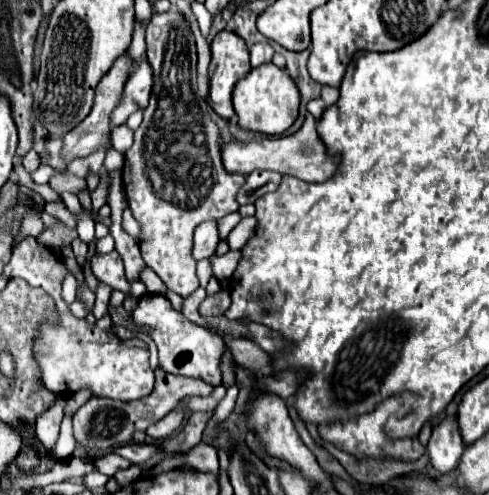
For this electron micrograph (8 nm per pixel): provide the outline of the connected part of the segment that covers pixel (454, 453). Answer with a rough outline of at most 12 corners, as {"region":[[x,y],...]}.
{"region":[[454,418],[432,430],[426,450],[436,476],[456,470],[464,442]]}

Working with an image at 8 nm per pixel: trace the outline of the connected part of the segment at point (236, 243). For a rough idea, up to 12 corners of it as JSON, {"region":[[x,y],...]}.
{"region":[[242,218],[226,238],[230,250],[240,250],[254,234],[256,218]]}

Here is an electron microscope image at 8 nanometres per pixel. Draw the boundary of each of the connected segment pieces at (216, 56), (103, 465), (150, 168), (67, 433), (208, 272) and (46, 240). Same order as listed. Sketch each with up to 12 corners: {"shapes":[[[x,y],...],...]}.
{"shapes":[[[222,30],[210,50],[210,106],[230,120],[234,86],[252,70],[238,34]],[[110,452],[94,459],[96,472],[114,476],[130,466],[126,458]],[[174,10],[146,26],[150,104],[122,182],[144,262],[182,298],[192,234],[238,210]],[[65,415],[52,450],[56,460],[70,458],[76,441],[72,418]],[[208,260],[198,262],[200,286],[206,288],[212,278],[212,268]],[[64,224],[46,228],[38,238],[46,246],[70,244],[76,230]]]}

